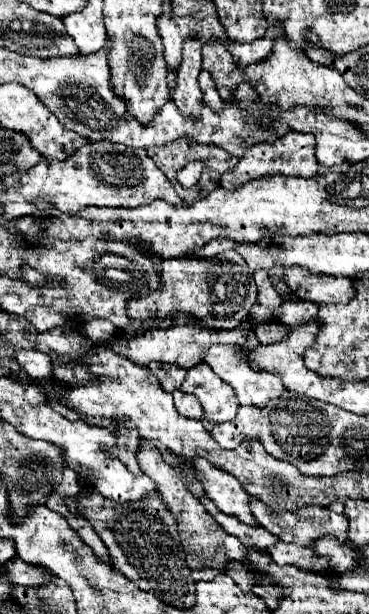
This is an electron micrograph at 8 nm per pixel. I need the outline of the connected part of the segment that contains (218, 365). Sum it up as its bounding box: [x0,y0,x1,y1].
[205,346,285,408]

